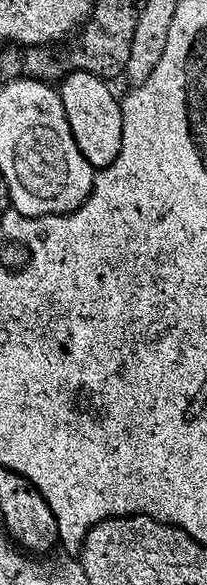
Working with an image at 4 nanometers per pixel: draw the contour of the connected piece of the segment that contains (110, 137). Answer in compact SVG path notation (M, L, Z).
M81 70L69 73L58 86L60 99L66 108L66 120L70 124L74 140L84 159L97 171L105 170L110 164L114 164L122 152L122 102L119 97L115 98L112 95L112 90L108 86L111 85L105 79Z

